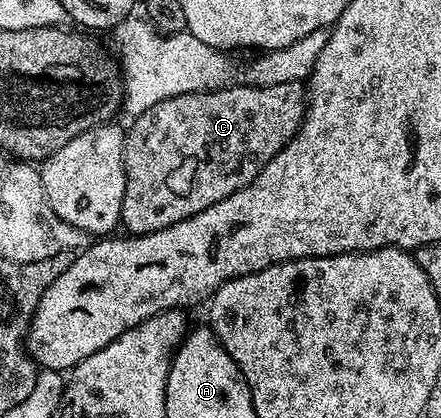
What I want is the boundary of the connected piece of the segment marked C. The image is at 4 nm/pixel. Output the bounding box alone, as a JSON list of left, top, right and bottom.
[120,82,308,235]

